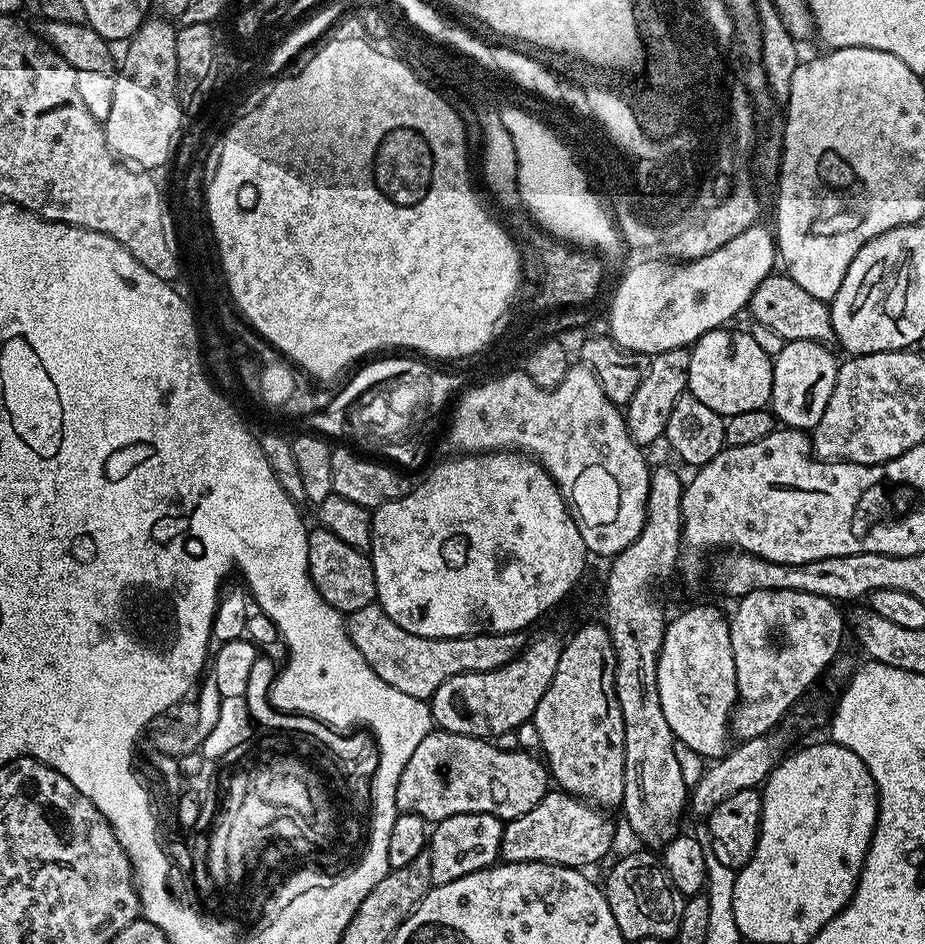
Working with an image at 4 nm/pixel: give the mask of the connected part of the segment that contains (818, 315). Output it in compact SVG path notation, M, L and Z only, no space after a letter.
M769 274L754 294L748 299L747 311L752 312L752 320L762 326L770 326L785 342L790 340L810 340L825 346L836 340L836 331L832 325L832 310L825 301L814 298L814 294L802 290L786 274Z

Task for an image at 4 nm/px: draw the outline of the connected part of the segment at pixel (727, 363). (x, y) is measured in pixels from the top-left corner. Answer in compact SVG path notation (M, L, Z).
M732 326L716 328L713 332L708 332L704 336L698 337L695 344L691 345L688 353L690 358L690 366L688 367L688 386L687 391L691 392L694 398L698 398L698 402L703 402L704 405L710 406L710 410L717 412L719 416L729 417L734 414L742 414L745 410L758 410L759 408L768 408L772 398L772 362L773 357L766 354L766 350L762 350L762 346L758 346L758 342L754 342L751 331L735 332Z

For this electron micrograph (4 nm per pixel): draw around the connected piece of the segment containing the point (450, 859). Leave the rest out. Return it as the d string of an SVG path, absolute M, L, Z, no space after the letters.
M459 812L439 821L431 829L427 852L430 854L430 874L433 885L454 882L466 874L490 868L500 860L500 843L505 821L485 812Z

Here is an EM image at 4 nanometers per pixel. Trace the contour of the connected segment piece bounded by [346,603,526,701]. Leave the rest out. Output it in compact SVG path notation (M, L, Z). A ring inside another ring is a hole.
M379 603L362 606L362 610L347 613L346 627L350 642L354 642L358 654L366 658L370 670L374 670L374 674L378 674L382 682L394 686L394 690L402 690L402 694L410 694L410 698L418 698L422 701L427 701L434 695L438 686L442 686L442 682L458 674L489 672L498 666L506 666L506 662L520 655L526 647L523 631L479 632L477 636L459 636L458 638L422 638L418 634L410 634L410 630L402 630L402 626L398 626L398 622L394 622L394 618L390 618L390 614L386 614L386 610L382 610Z

